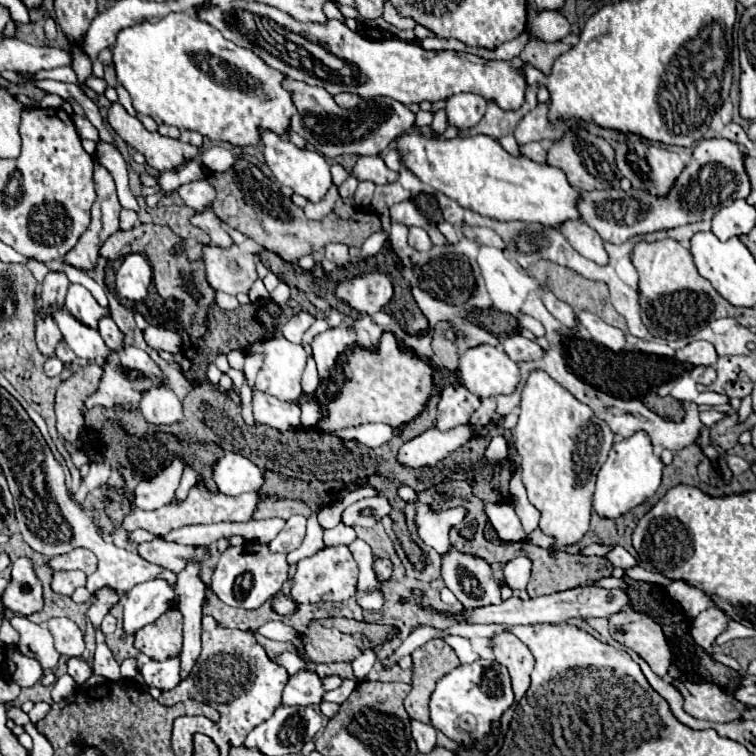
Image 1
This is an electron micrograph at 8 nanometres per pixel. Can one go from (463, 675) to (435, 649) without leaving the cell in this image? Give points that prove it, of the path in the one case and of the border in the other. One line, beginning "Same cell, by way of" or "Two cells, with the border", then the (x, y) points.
Two cells, with the border (430, 724), (429, 703), (437, 681), (443, 675), (458, 667), (460, 663)

